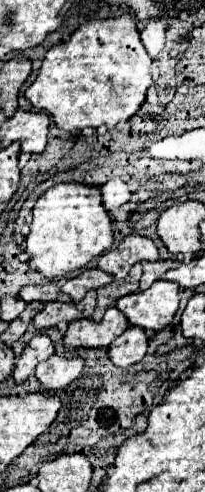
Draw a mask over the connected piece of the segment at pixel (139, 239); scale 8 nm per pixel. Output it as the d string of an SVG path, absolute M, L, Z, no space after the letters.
M130 234L126 236L116 250L110 250L108 254L102 254L98 260L98 268L114 274L116 280L126 278L130 272L130 266L142 260L158 260L158 248L152 242L152 238L140 236L140 234Z

